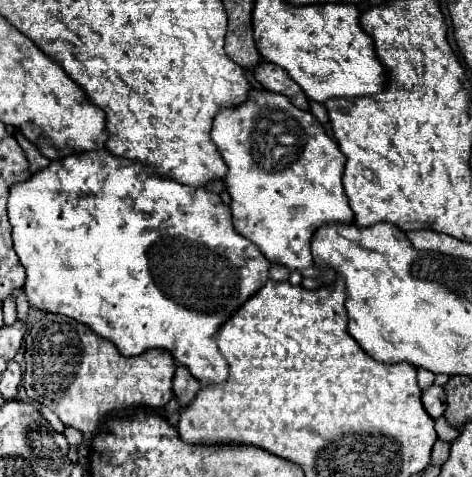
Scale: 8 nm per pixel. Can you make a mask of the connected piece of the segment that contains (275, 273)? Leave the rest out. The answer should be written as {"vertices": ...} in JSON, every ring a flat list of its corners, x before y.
{"vertices":[[272,263,270,269,268,269,268,277,274,279,274,281,288,281,290,277,290,269,280,265,280,263]]}

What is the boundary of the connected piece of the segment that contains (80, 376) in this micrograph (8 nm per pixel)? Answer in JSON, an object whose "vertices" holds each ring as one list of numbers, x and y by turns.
{"vertices":[[44,313,24,337,24,389,32,401,50,407,64,425,80,429,86,439,96,435,106,415,134,405,164,407,172,393,176,361,168,351,148,349,136,357,124,357,116,345,88,329,84,323,58,313]]}

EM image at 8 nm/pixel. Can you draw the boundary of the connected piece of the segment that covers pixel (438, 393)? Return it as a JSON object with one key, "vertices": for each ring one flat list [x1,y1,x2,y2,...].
{"vertices":[[432,385,430,389,424,389,422,391,422,403,424,403,424,407,426,407,426,411,428,411,428,415,432,419,440,417,444,413,444,409,446,409,444,389,442,387,436,387,436,385]]}

